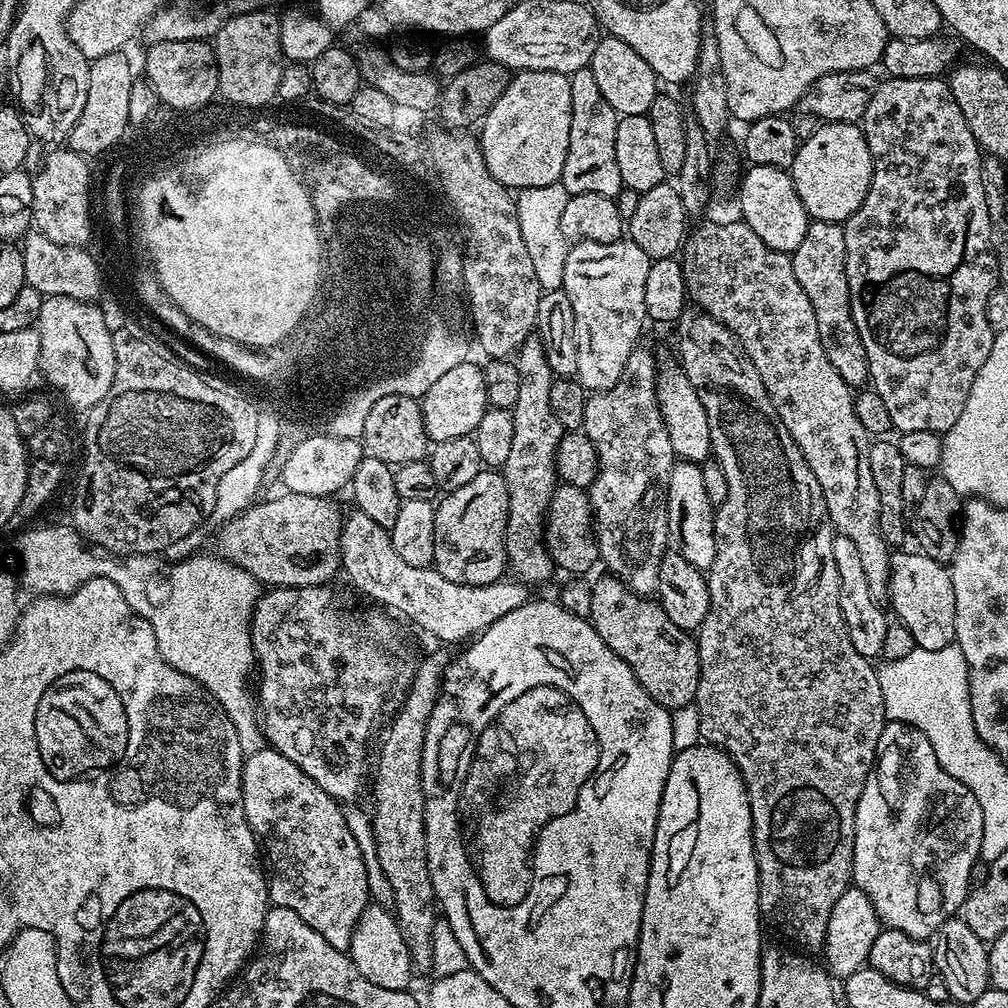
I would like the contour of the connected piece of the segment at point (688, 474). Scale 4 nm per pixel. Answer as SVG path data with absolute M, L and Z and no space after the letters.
M677 459L670 470L668 483L668 538L671 547L690 566L707 570L714 562L714 509L702 483L702 467L690 460Z

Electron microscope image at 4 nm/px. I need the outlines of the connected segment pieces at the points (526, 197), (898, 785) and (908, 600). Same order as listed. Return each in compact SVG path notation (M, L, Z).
M559 182L525 188L515 197L518 226L522 226L522 242L526 242L526 251L534 261L534 274L538 274L541 293L558 291L564 286L570 242L562 234L562 210L566 210L568 198L568 191Z
M888 720L882 738L878 738L876 765L866 778L866 786L862 786L862 798L858 798L852 863L852 884L868 895L881 925L902 930L915 940L935 937L944 922L963 909L973 883L972 867L980 860L981 846L982 806L978 806L978 798L958 778L950 778L938 766L934 746L930 746L922 730Z
M919 550L899 552L892 558L888 604L896 611L895 619L910 630L917 648L942 650L942 646L950 646L956 638L952 573L945 565Z

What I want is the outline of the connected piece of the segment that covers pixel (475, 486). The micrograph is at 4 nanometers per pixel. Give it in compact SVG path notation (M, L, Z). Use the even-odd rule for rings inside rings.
M485 470L466 486L447 493L435 505L434 558L432 564L450 582L486 586L505 575L508 498L506 482L499 471ZM444 499L444 501L442 501Z

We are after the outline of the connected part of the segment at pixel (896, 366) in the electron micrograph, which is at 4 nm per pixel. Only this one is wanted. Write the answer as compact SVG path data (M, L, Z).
M935 76L881 79L874 90L874 98L870 98L870 106L866 106L862 127L872 155L872 181L862 207L843 223L846 238L846 282L850 286L850 306L854 314L854 326L862 338L862 346L866 346L871 387L886 404L893 429L900 434L914 430L930 430L943 434L950 430L950 426L954 426L954 422L958 422L958 414L962 414L962 406L966 406L966 398L970 398L970 386L974 386L978 370L982 370L986 358L990 358L994 335L986 318L986 306L990 302L990 294L998 287L996 253L992 251L992 232L983 227L975 228L968 221L983 221L986 216L984 168L982 163L980 164L982 153L974 134L970 134L970 126L966 126L966 118L962 118L958 102L954 102L954 94L947 79Z

